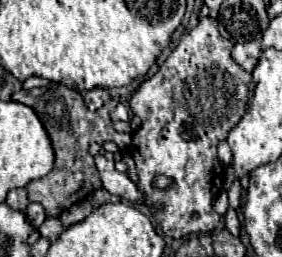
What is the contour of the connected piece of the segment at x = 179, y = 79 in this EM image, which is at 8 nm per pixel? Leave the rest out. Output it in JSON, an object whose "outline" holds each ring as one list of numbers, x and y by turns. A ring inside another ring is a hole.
{"outline":[[210,16,200,18,200,22,184,34,160,70,152,78,144,80,130,100,132,112,136,112,136,116,142,120,140,130,132,134,130,146,130,154,136,160,138,186,152,204,164,204,164,208,156,212,156,220,160,222,162,232,174,236,176,240,188,234,206,234,216,228,212,202,222,192,224,182,224,164,218,160,216,150,218,142,226,140,230,128,234,128,234,124,238,124,238,120,244,116,252,82,252,76,232,60,230,52,232,42,220,36,218,20],[160,174,172,178,174,186,168,186,166,190,154,188,154,178]]}

